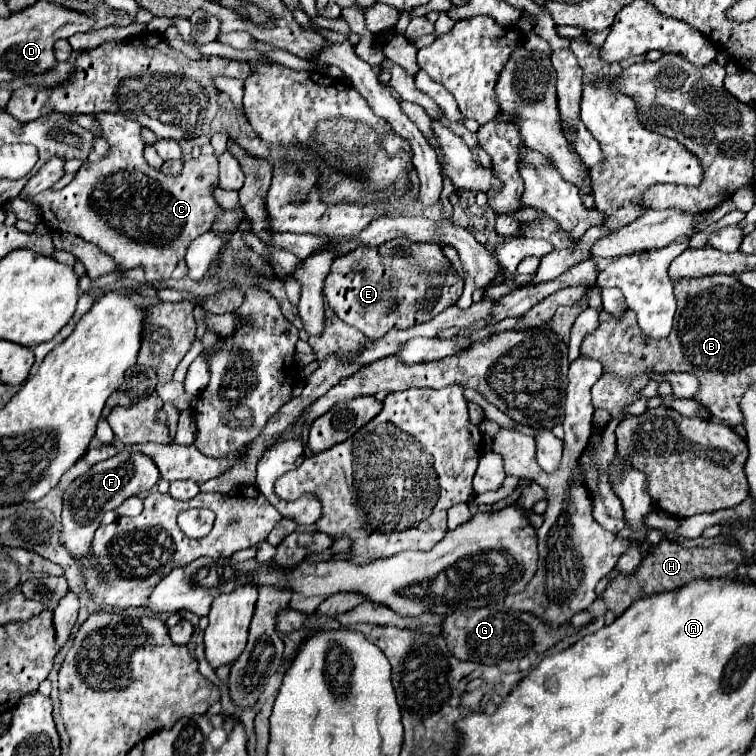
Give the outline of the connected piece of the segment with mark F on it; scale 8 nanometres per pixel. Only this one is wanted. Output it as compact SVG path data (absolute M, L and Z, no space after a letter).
M120 452L120 456L104 460L100 464L94 464L86 474L78 476L64 492L64 508L62 508L62 544L64 548L76 556L76 558L92 558L92 538L96 528L100 526L102 516L108 510L118 508L126 498L136 496L140 492L150 490L160 478L160 472L156 466L152 466L152 460L140 454L126 454Z

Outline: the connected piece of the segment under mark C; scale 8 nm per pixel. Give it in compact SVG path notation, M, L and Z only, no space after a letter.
M120 114L95 115L102 137L110 144L110 154L96 164L84 164L74 180L62 190L46 190L30 198L42 212L44 224L54 232L70 232L82 240L96 244L102 252L110 254L120 266L136 268L140 266L150 284L168 280L176 264L184 258L190 242L208 232L216 218L220 216L220 206L216 204L212 190L218 186L218 160L216 156L200 156L198 160L186 160L182 176L164 176L162 172L148 166L144 160L144 142L140 138L142 126Z

